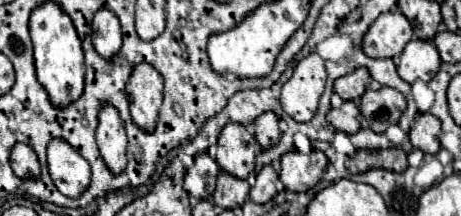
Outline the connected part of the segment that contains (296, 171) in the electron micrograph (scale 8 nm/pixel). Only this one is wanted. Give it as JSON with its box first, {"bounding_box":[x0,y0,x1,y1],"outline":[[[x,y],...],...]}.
{"bounding_box":[279,150,327,192],"outline":[[[293,150],[281,158],[279,180],[291,192],[307,192],[317,182],[321,182],[325,168],[327,168],[327,156],[323,152],[313,150],[311,154],[301,154]]]}

